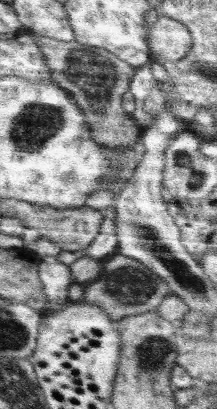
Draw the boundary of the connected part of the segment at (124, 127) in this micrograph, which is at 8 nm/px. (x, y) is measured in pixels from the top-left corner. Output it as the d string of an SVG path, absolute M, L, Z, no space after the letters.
M31 33L44 56L46 66L52 70L50 80L71 94L73 101L84 113L91 137L98 144L109 148L133 146L142 129L131 120L131 115L122 110L122 97L129 91L134 69L124 60L104 48L86 46L79 42L62 42L41 34Z

